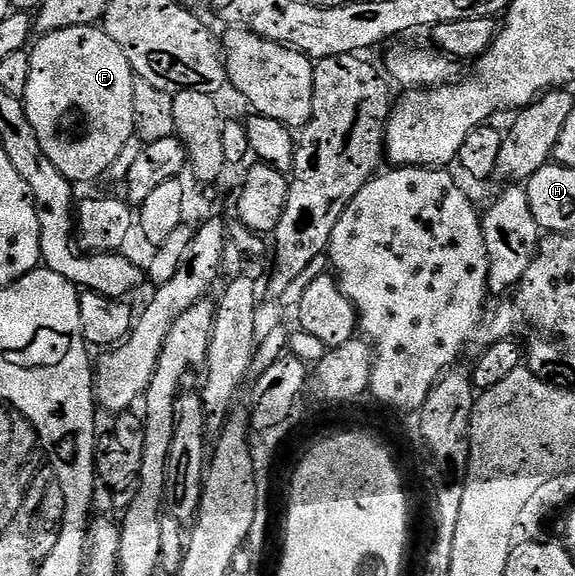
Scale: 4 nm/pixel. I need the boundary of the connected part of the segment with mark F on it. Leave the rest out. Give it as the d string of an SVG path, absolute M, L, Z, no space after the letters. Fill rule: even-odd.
M99 26L94 27L75 27L74 29L62 29L61 31L49 31L39 36L41 39L35 40L34 46L31 48L30 54L30 85L26 87L26 93L22 100L26 109L26 117L30 121L30 125L34 125L34 133L38 137L38 141L42 145L43 152L46 153L48 160L56 166L58 173L62 173L62 177L66 177L74 185L80 183L88 183L91 179L96 179L99 175L104 175L116 162L120 159L120 154L128 147L128 142L134 139L136 135L134 121L134 85L135 78L130 61L126 57L126 53L122 53L122 49L108 36Z

